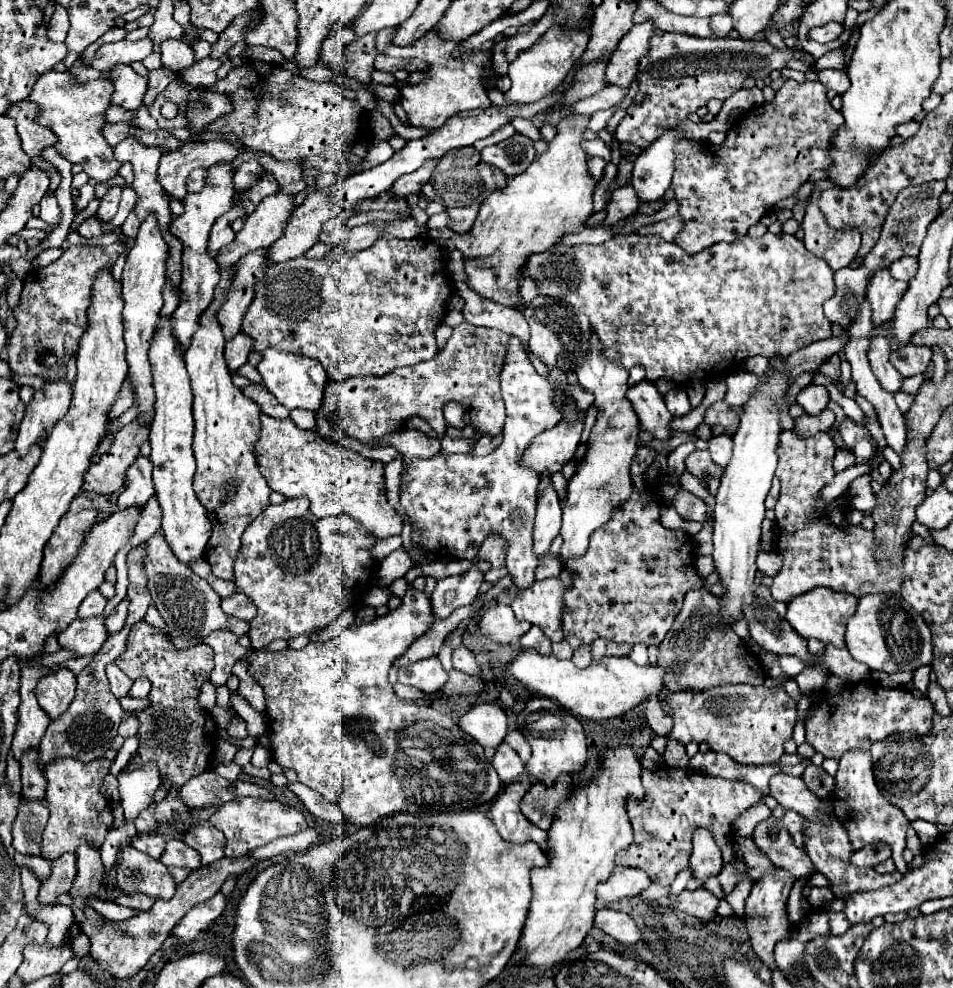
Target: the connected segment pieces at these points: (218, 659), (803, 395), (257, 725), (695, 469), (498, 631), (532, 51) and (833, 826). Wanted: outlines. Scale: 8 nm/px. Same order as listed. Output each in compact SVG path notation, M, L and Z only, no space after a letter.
M219 630L209 634L205 640L205 644L209 644L215 652L215 668L209 676L209 682L219 688L225 686L229 676L233 674L233 664L243 656L243 652L247 652L243 646L237 644L237 636L231 630Z
M807 386L803 388L799 394L797 394L797 404L805 410L805 414L809 416L815 416L819 414L821 410L827 408L827 402L829 402L829 394L823 386Z
M239 694L230 696L230 698L231 704L233 704L233 708L235 708L235 712L245 720L245 724L247 724L247 734L249 734L249 736L259 738L261 734L267 732L267 720L265 720L263 714L255 712L255 710L249 706L249 702L243 700Z
M695 450L693 454L689 454L689 456L685 458L685 466L687 466L687 470L689 470L693 476L697 476L697 478L703 480L703 482L709 480L711 476L721 478L721 474L723 474L721 466L717 466L717 464L711 460L709 450Z
M505 604L487 608L479 620L479 632L499 644L509 644L515 638L521 638L531 624L519 622L513 614L513 610Z
M553 26L551 30L547 30L533 46L521 50L515 62L511 62L507 74L511 78L511 90L505 94L505 100L515 104L529 104L553 92L565 80L575 60L579 60L589 38L591 38L589 30L567 30L565 26Z
M823 800L823 810L827 810L827 820L825 822L807 822L805 820L805 824L803 824L805 852L811 858L811 862L815 864L815 868L831 880L831 890L835 892L835 898L847 900L847 886L849 886L849 892L855 892L855 890L873 890L877 886L889 886L889 884L895 884L895 882L901 880L903 874L899 874L899 872L877 874L873 868L855 868L855 866L851 866L847 862L851 852L853 852L849 836L847 836L843 824L831 812L829 800Z

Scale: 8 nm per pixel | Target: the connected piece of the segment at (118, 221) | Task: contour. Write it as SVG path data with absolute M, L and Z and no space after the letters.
M124 187L118 212L111 221L102 225L103 232L108 234L111 232L111 229L121 227L129 213L134 209L136 201L136 192L130 187Z

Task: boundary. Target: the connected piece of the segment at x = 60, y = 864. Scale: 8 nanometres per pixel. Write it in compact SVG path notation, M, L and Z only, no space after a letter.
M63 854L61 858L53 860L53 874L43 880L43 886L39 890L39 902L41 904L55 904L55 898L59 894L65 894L71 890L73 878L77 874L77 856L75 854Z

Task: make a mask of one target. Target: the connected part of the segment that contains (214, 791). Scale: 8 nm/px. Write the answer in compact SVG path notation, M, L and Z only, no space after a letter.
M211 770L191 778L187 784L183 784L179 788L179 798L189 808L203 808L203 806L209 806L209 804L225 804L233 798L245 796L267 798L267 800L275 798L263 786L242 782L239 779L231 782L231 780L225 780Z

